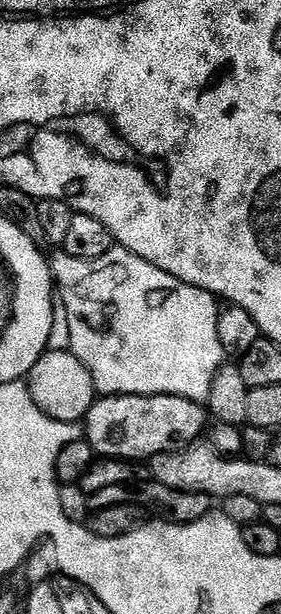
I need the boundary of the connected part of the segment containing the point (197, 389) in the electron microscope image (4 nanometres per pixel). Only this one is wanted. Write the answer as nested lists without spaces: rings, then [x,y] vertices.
[[[115,247],[108,251],[108,255],[100,255],[100,259],[85,261],[76,259],[72,255],[58,251],[55,257],[49,258],[50,272],[56,282],[56,293],[60,298],[60,305],[66,308],[66,325],[68,327],[69,350],[76,355],[78,359],[89,369],[92,375],[94,388],[101,396],[122,396],[124,394],[172,394],[177,397],[186,398],[189,401],[195,401],[198,404],[207,402],[211,393],[212,379],[216,371],[224,363],[225,353],[220,346],[220,339],[216,335],[216,319],[220,308],[219,302],[208,291],[192,287],[172,275],[168,271],[160,271],[160,267],[152,267],[144,259],[140,259],[134,253],[127,249]]]

